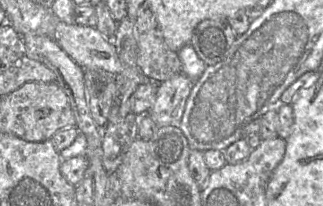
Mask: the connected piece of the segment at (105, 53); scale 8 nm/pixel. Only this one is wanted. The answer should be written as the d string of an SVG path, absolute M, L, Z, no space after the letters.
M59 21L53 39L83 69L101 69L112 75L123 70L111 39L105 38L95 27Z

